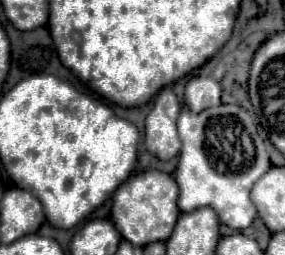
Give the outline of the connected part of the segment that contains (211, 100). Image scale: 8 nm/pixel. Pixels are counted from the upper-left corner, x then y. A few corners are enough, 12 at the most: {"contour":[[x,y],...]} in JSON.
{"contour":[[192,77],[186,105],[198,113],[220,105],[220,83]]}

